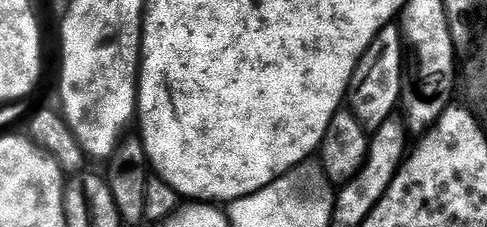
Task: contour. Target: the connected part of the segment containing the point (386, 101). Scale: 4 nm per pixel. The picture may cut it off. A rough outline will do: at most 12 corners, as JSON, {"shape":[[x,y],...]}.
{"shape":[[393,22],[370,42],[352,79],[364,128],[393,119],[406,41]]}

